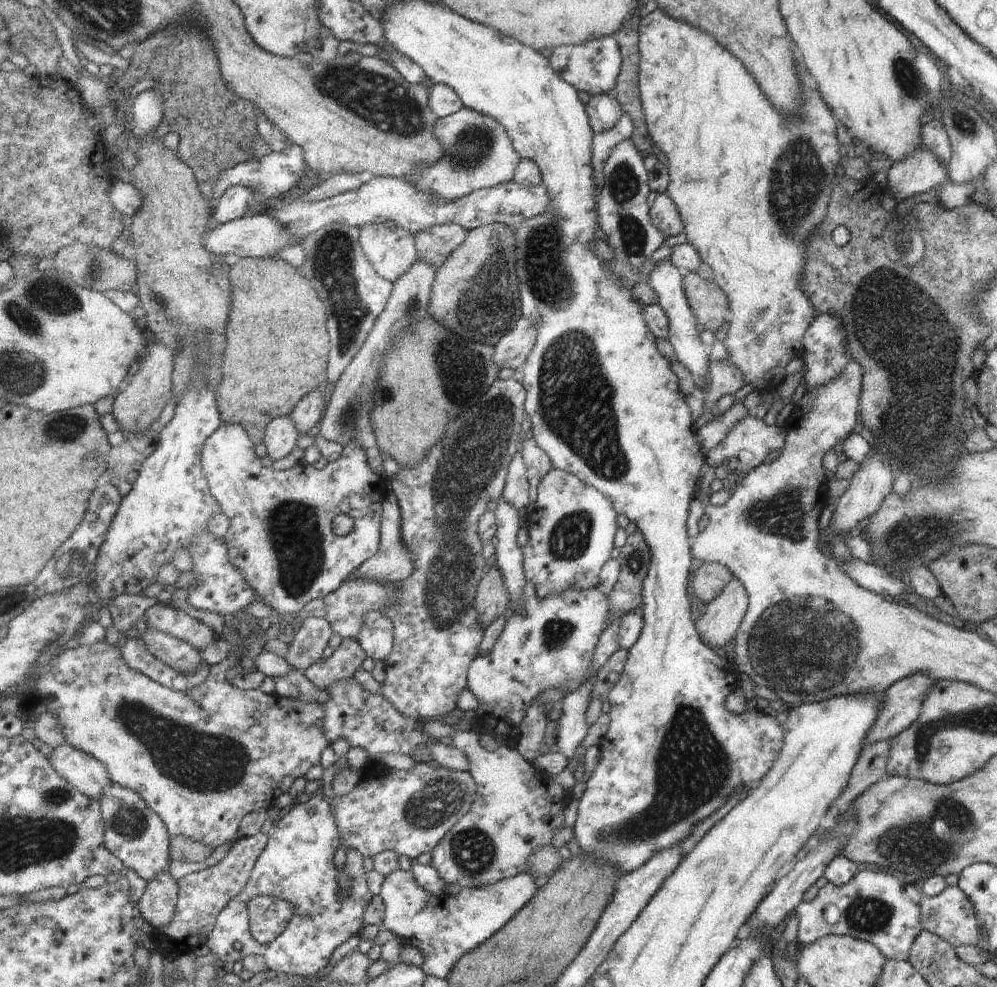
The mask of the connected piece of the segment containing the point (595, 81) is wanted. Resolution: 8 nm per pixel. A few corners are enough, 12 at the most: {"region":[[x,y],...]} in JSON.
{"region":[[614,36],[555,48],[559,75],[590,96],[614,90],[622,54]]}

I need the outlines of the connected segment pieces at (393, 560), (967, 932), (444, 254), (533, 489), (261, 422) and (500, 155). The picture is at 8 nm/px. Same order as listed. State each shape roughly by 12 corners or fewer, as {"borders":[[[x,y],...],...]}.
{"borders":[[[389,487],[382,542],[350,578],[391,584],[411,578],[415,560],[401,536],[401,506]],[[957,886],[919,900],[921,929],[951,947],[981,942]],[[458,224],[414,234],[419,260],[440,269],[467,240]],[[525,436],[523,458],[530,498],[537,500],[541,480],[554,469],[551,458]],[[279,257],[229,268],[223,423],[255,444],[327,384],[325,302]],[[439,117],[445,148],[411,184],[449,202],[513,182],[523,159],[501,122]]]}

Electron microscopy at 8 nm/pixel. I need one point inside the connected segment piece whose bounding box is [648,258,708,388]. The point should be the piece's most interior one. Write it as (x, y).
(666, 279)

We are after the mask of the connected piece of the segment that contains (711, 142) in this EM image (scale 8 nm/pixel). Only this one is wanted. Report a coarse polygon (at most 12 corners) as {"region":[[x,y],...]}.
{"region":[[639,22],[650,140],[759,393],[802,358],[805,240],[842,161],[797,60]]}

